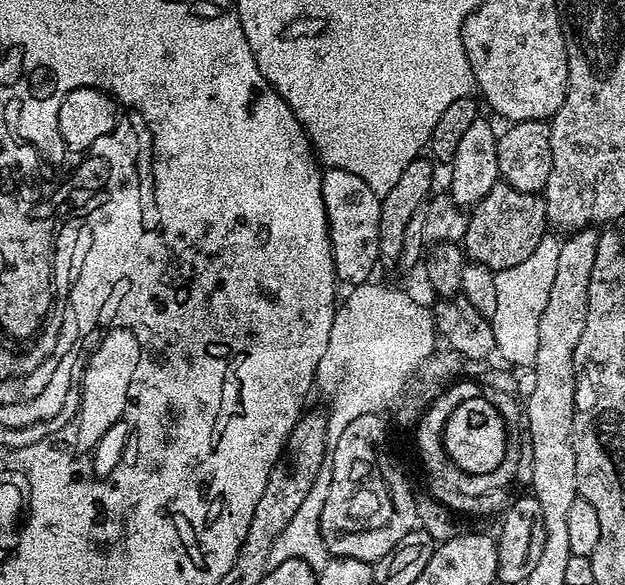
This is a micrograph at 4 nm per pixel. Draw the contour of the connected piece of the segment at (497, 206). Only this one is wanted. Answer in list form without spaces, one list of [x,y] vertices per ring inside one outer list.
[[[498,182],[490,186],[490,194],[471,209],[462,241],[464,255],[471,263],[486,266],[494,273],[510,270],[510,266],[518,266],[518,262],[534,251],[549,228],[543,195],[519,192],[514,186]]]

